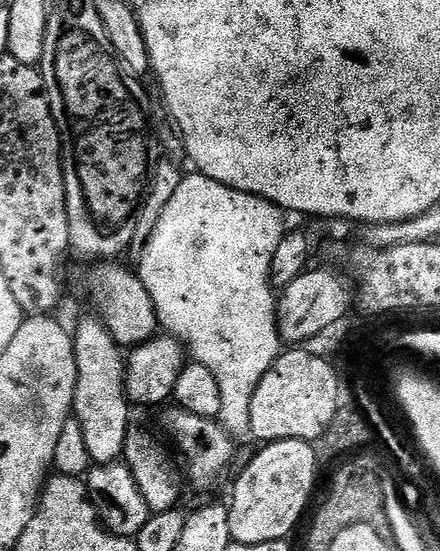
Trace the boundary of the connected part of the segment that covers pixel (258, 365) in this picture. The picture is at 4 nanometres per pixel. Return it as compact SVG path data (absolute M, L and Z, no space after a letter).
M192 171L189 177L188 174L181 176L178 191L174 191L150 243L138 257L138 276L154 299L160 329L167 336L175 337L195 364L206 367L210 375L218 379L218 391L222 391L222 411L218 420L237 439L243 438L243 433L251 434L250 403L254 403L254 391L258 391L258 383L262 383L266 371L274 367L282 352L272 264L275 251L286 234L284 217L285 210L265 197L226 187L204 173Z

